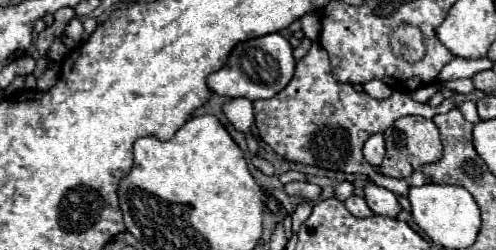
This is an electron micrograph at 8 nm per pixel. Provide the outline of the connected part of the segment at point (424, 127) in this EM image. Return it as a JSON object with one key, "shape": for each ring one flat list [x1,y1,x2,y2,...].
{"shape":[[414,115,400,117,392,127,384,131,384,137,386,137,386,157,380,165,380,173,386,177,408,179,412,177,414,171,422,169,424,165,442,159,442,141,440,141,438,127,432,123,432,119,414,117]]}

